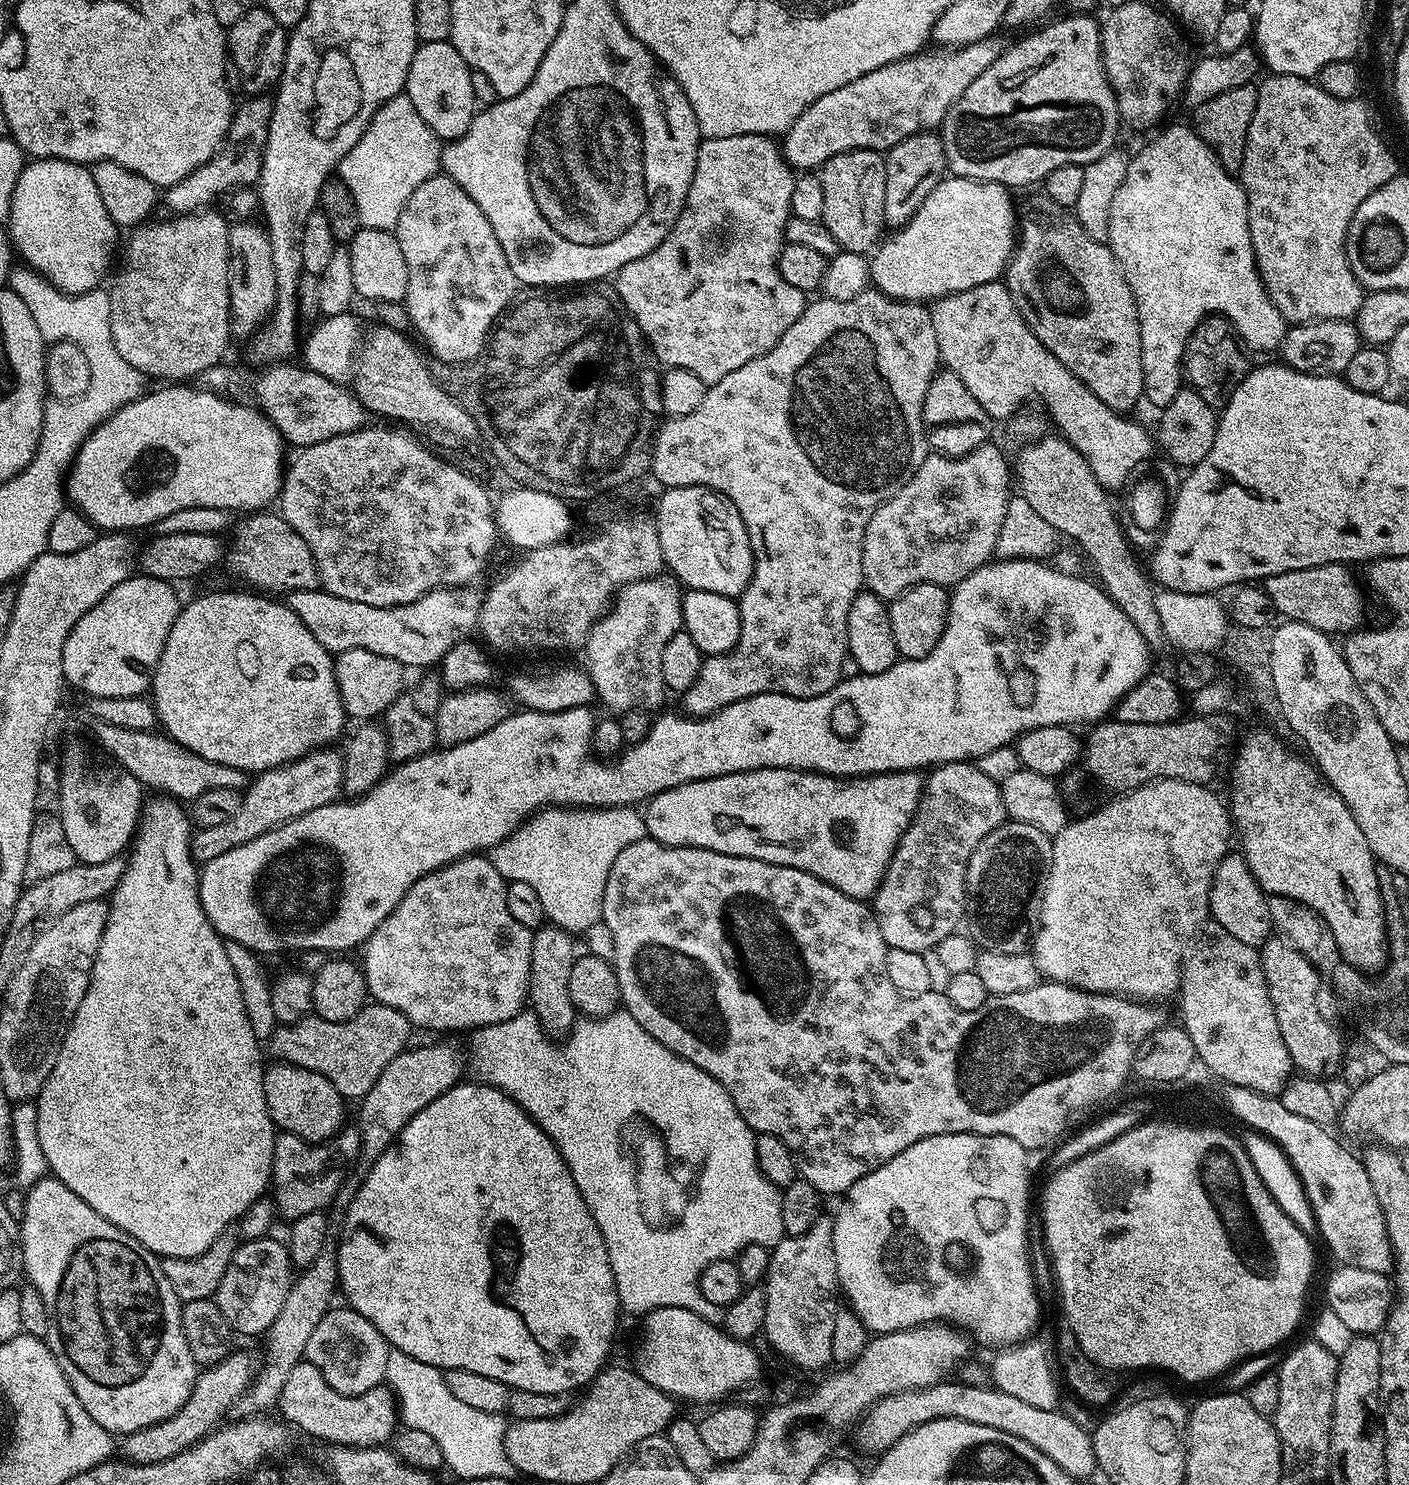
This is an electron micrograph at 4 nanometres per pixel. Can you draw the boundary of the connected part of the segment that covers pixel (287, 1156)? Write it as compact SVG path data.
M345 1127L336 1133L334 1142L323 1144L310 1144L308 1141L298 1138L289 1132L280 1132L274 1142L274 1154L272 1155L272 1178L270 1181L270 1196L276 1206L276 1211L285 1221L291 1222L302 1218L302 1214L314 1214L324 1212L331 1200L337 1199L340 1185L349 1179L348 1167L357 1159L361 1159L360 1130L359 1127Z

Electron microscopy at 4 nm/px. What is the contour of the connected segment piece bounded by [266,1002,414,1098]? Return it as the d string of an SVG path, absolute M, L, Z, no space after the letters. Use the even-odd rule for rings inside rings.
M375 1002L369 1003L366 1008L366 1017L368 1016L368 1036L364 1032L360 1032L359 1019L348 1020L344 1024L335 1024L334 1022L326 1022L315 1014L309 1014L304 1019L294 1022L293 1024L280 1024L274 1029L272 1035L266 1041L266 1052L272 1055L273 1061L282 1064L293 1064L299 1068L306 1070L314 1070L318 1074L322 1074L328 1078L328 1081L339 1090L340 1095L345 1098L362 1098L370 1090L372 1081L378 1078L378 1074L382 1074L382 1070L393 1058L409 1047L412 1032L414 1033L414 1025L406 1018L406 1014L402 1014L398 1010L394 1010L385 1004ZM365 1044L368 1047L368 1056L364 1052L360 1052L360 1047ZM368 1060L368 1077L365 1080L355 1080L354 1077L360 1072L360 1064L366 1063Z

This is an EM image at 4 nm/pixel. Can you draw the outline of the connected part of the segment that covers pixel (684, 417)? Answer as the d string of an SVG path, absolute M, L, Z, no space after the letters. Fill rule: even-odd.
M869 290L858 294L858 298L850 298L846 302L838 302L827 298L819 298L807 305L804 312L796 319L794 326L790 326L790 330L786 330L786 334L782 334L782 338L778 338L778 342L766 354L755 356L750 362L746 362L746 366L738 366L738 370L734 370L730 374L726 374L726 378L722 378L717 384L709 384L706 390L706 398L702 398L702 403L698 405L690 414L682 414L681 416L673 416L665 419L659 425L658 431L654 437L652 446L652 467L651 475L656 475L656 480L660 486L664 488L681 488L682 486L694 486L700 484L703 488L711 488L713 492L720 493L721 496L731 502L738 510L738 514L742 518L742 522L746 526L746 534L750 534L750 546L752 547L752 557L754 558L754 570L750 582L746 586L746 590L738 597L740 606L740 633L738 634L738 642L728 652L723 652L717 656L705 655L702 662L702 670L698 670L698 678L694 678L694 686L690 686L682 694L684 700L683 711L689 716L697 718L702 716L713 716L718 710L722 710L727 704L733 704L739 700L745 700L751 696L758 694L766 694L767 692L777 692L778 694L786 694L803 698L805 696L817 696L818 694L826 694L835 684L839 684L842 677L842 658L849 655L848 640L847 640L847 616L850 614L851 604L854 602L857 595L865 587L866 581L864 571L862 570L862 550L864 549L864 535L866 534L866 526L870 522L870 518L874 514L874 510L882 502L886 502L886 498L890 498L894 494L898 494L898 490L902 490L902 486L906 486L906 482L910 482L910 478L914 478L914 474L918 470L918 466L922 466L924 457L929 455L930 445L926 435L924 426L924 399L926 398L926 390L930 386L930 382L936 376L938 369L941 367L942 361L940 351L938 350L938 338L934 334L934 322L932 321L931 311L923 303L909 302L907 300L896 300L888 296L885 292Z

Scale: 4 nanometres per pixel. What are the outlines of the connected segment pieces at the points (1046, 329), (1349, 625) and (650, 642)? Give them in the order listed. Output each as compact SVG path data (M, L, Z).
M1057 207L1048 208L1036 208L1033 212L1028 212L1025 216L1023 213L1019 217L1016 248L1012 252L1012 258L1006 269L1006 283L1010 298L1014 298L1014 306L1018 306L1018 314L1022 314L1026 326L1030 326L1030 330L1034 334L1034 338L1038 338L1038 342L1042 342L1042 346L1046 346L1046 350L1050 350L1050 354L1054 354L1054 358L1058 358L1058 362L1062 362L1062 366L1066 366L1066 370L1070 370L1070 374L1077 376L1092 391L1094 398L1102 398L1102 402L1106 402L1106 406L1110 406L1118 413L1131 413L1131 408L1136 403L1141 403L1144 394L1142 334L1140 333L1140 319L1138 318L1138 306L1134 302L1134 294L1126 282L1124 271L1120 269L1120 264L1114 258L1112 249L1108 247L1107 243L1090 238L1090 234L1086 234L1086 230L1082 230L1082 226L1076 221L1076 217L1071 211Z
M1347 564L1310 566L1306 570L1267 576L1262 587L1273 608L1284 620L1301 620L1306 626L1314 626L1314 630L1329 634L1347 634L1357 631L1365 623L1364 596L1356 585L1352 570Z
M661 574L648 580L630 582L616 593L608 611L588 631L588 639L584 641L582 649L583 663L596 691L596 700L604 703L613 714L635 708L656 710L663 702L666 689L662 678L662 649L676 632L681 631L684 623L683 601L681 585L671 575Z

